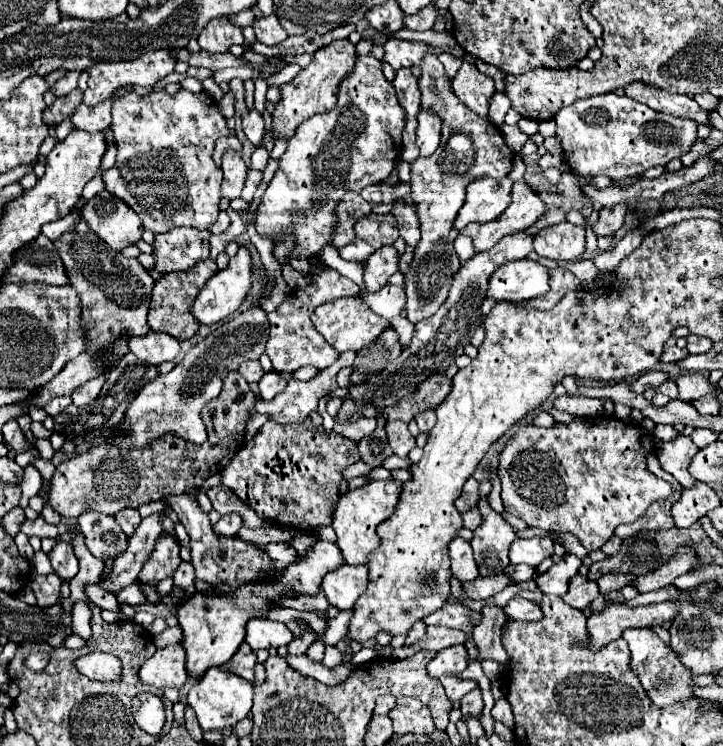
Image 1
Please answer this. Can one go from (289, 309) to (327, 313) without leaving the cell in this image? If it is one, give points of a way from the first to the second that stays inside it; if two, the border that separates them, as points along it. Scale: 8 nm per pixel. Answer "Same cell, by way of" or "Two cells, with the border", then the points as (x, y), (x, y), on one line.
Two cells, with the border (340, 353), (337, 353), (337, 350), (334, 350), (315, 329), (311, 319), (312, 314), (318, 306), (326, 302), (360, 294)

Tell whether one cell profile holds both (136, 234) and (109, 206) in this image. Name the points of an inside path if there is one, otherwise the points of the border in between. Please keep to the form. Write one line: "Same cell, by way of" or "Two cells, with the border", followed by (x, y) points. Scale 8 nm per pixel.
Same cell, by way of (118, 221)

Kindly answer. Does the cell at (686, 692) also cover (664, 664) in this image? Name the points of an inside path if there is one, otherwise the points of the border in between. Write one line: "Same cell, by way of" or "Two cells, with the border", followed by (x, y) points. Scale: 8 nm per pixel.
Same cell, by way of (669, 682)

